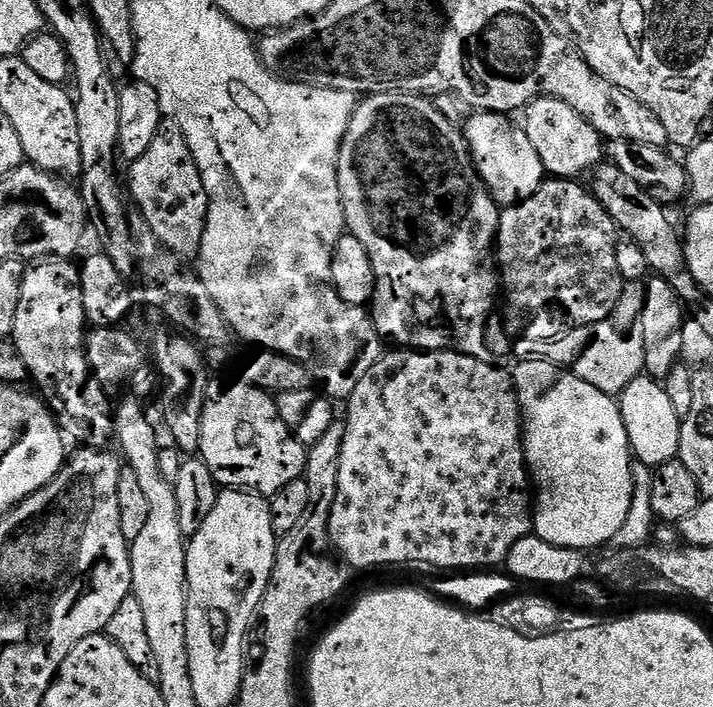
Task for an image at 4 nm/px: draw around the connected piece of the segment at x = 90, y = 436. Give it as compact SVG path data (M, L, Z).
M48 258L33 263L25 271L22 294L18 294L18 314L14 314L14 330L10 339L18 354L22 354L22 362L26 362L31 383L37 384L35 387L39 395L51 408L65 437L69 441L77 440L75 443L80 446L107 449L108 439L113 439L114 436L114 404L113 401L108 401L109 393L104 385L96 381L92 368L88 365L84 342L90 325L86 318L86 306L82 306L80 270L72 263L68 258Z

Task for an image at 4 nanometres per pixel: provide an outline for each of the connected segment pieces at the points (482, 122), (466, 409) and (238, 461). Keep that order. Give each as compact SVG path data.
M476 112L469 118L468 125L462 128L478 174L501 206L517 204L530 198L530 194L534 194L546 179L538 150L530 146L530 138L526 138L523 127L512 120L515 119L499 112Z
M385 351L370 370L360 373L358 386L354 386L346 401L348 420L343 421L338 484L332 512L326 517L328 540L336 547L335 555L349 569L380 568L383 564L429 564L432 568L456 568L452 570L495 569L492 568L495 564L503 565L507 561L514 542L529 535L534 528L534 496L530 491L528 466L524 462L522 417L513 377L509 373L507 376L503 367L478 362L478 358L470 358L461 352L392 351L396 352Z
M233 379L233 384L209 383L202 410L199 459L204 461L217 485L228 490L247 490L271 498L282 486L301 479L308 465L305 445L293 436L278 414L276 397Z

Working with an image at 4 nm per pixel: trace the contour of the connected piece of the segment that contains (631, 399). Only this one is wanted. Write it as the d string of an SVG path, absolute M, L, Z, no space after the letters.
M641 374L626 386L626 390L618 397L622 422L626 426L628 447L632 455L654 470L659 464L677 459L680 454L680 422L682 417L674 414L674 406L667 396L663 383L647 374Z

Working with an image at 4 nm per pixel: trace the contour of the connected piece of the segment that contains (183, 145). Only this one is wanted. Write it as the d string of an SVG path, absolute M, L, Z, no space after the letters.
M163 119L158 126L158 134L154 134L154 142L142 154L142 158L131 161L126 176L126 188L130 200L137 204L139 215L146 218L150 230L157 235L158 240L181 258L195 257L202 246L202 234L208 225L208 195L202 182L202 174L194 162L194 154L190 154L190 146L186 142L186 134L182 134L182 126L170 119Z

